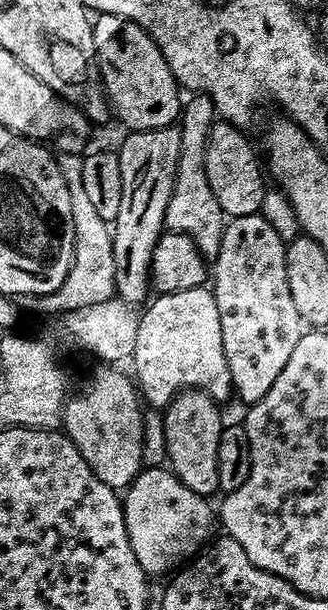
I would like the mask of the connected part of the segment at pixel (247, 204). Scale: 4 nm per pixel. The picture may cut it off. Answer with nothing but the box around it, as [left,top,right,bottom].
[206,119,268,218]

